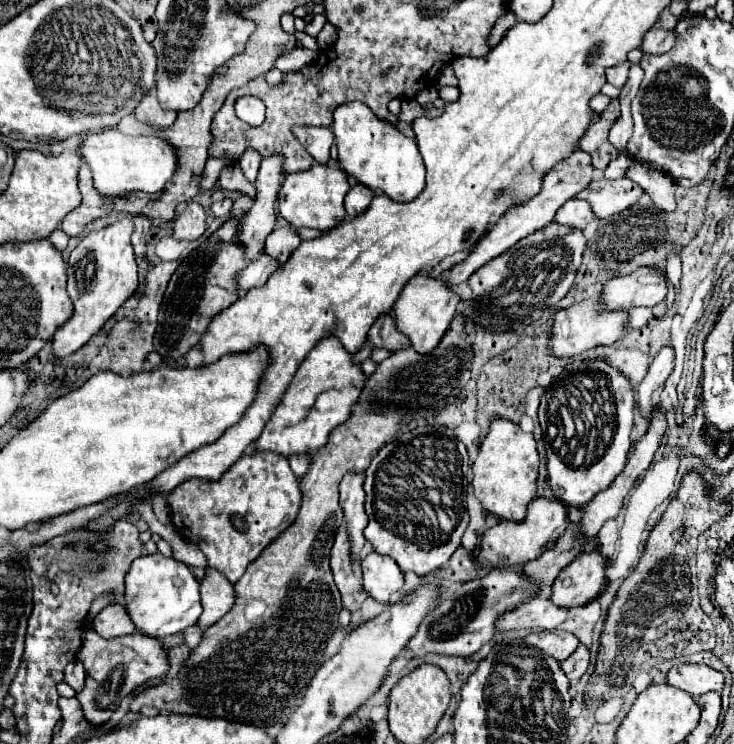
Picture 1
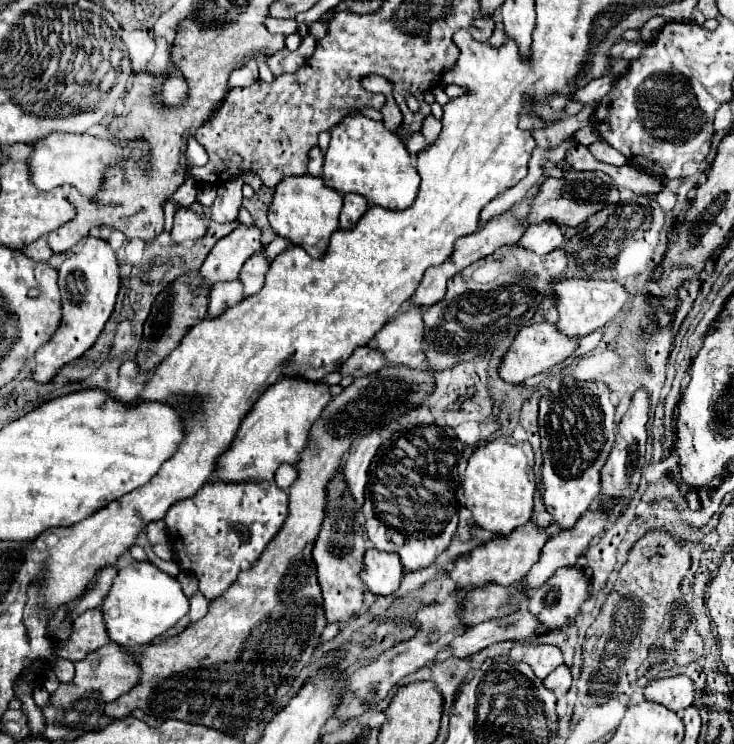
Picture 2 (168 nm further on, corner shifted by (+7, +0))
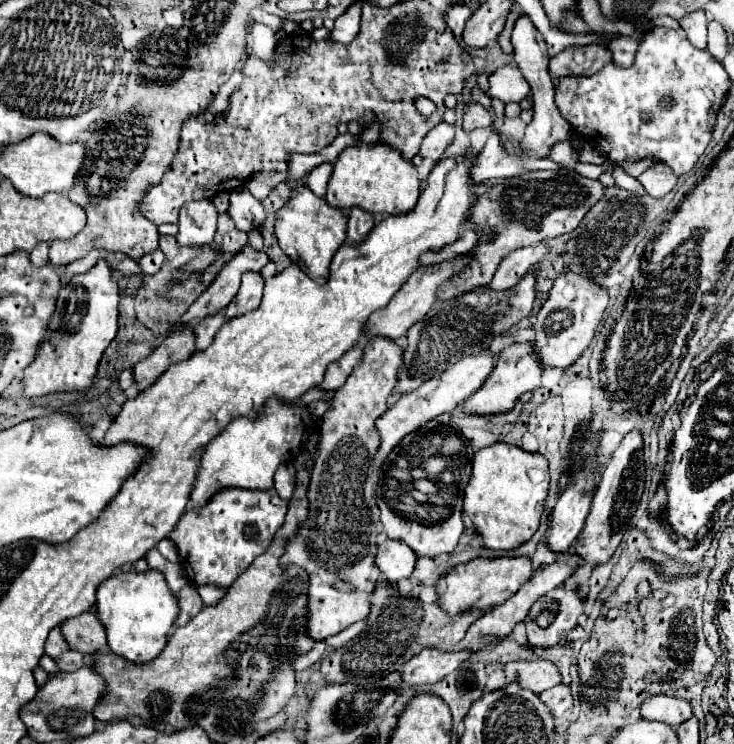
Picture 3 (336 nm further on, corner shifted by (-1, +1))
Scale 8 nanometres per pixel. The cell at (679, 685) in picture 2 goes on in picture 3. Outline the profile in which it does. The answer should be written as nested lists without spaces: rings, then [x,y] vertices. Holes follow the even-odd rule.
[[[654,695],[642,703],[640,715],[646,721],[660,721],[670,727],[678,727],[692,717],[692,711],[690,705],[680,697]]]

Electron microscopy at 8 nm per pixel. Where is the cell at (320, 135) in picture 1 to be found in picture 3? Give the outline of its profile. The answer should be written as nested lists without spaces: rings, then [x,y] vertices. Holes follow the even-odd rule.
[[[322,163],[318,167],[314,167],[308,175],[308,189],[318,195],[318,197],[324,197],[326,195],[326,187],[328,187],[328,181],[330,181],[330,175],[332,175],[332,165],[330,163]]]

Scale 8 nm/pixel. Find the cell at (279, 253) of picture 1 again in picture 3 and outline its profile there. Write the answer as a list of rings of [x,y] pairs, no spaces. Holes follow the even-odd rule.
[[[244,273],[238,295],[232,299],[232,305],[228,305],[224,317],[230,321],[248,311],[254,311],[262,301],[262,291],[264,291],[264,279],[260,277],[260,273]]]

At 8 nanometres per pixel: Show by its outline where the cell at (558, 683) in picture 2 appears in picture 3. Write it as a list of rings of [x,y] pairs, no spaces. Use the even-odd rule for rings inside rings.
[[[556,685],[544,693],[540,693],[540,701],[548,707],[550,715],[556,719],[556,717],[562,717],[564,711],[568,711],[572,707],[572,693],[570,693],[570,687],[568,685]]]

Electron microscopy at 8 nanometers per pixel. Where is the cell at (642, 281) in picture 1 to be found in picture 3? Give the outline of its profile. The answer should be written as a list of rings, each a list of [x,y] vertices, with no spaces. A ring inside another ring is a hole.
[[[564,273],[564,277],[558,277],[558,279],[554,281],[554,287],[552,287],[552,291],[550,291],[546,303],[542,305],[542,309],[540,309],[538,315],[536,315],[536,323],[532,325],[532,329],[536,331],[532,347],[534,347],[536,359],[540,361],[540,365],[542,365],[544,369],[550,369],[550,367],[554,367],[554,369],[566,369],[566,367],[574,365],[576,359],[578,359],[578,357],[586,351],[586,347],[590,345],[590,341],[592,341],[592,337],[594,337],[594,331],[596,331],[598,323],[602,321],[602,315],[604,315],[604,311],[606,311],[606,305],[608,305],[608,293],[606,293],[606,289],[594,285],[590,279],[580,277],[580,275],[576,275],[576,273]]]

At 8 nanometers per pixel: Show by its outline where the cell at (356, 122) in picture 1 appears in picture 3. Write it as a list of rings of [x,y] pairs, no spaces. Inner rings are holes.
[[[358,145],[358,147],[346,147],[338,159],[336,159],[336,171],[330,177],[326,201],[328,205],[336,209],[352,209],[360,207],[368,213],[384,213],[384,215],[400,215],[408,213],[416,207],[420,197],[420,181],[416,167],[410,161],[404,161],[396,149],[388,149],[388,145]]]

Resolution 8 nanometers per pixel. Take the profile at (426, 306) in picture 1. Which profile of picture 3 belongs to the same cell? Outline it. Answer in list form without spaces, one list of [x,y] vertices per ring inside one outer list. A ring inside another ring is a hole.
[[[368,339],[364,345],[364,355],[362,361],[354,367],[346,383],[334,393],[328,411],[322,417],[320,425],[320,449],[316,457],[316,465],[310,473],[310,483],[308,483],[308,517],[300,523],[298,533],[286,543],[286,553],[280,557],[280,565],[296,565],[302,567],[308,573],[308,611],[306,611],[306,633],[314,641],[324,641],[330,635],[336,635],[350,627],[356,621],[362,621],[368,617],[370,603],[368,597],[374,591],[378,579],[380,579],[380,569],[376,567],[376,537],[382,531],[380,525],[380,509],[374,503],[376,501],[376,491],[372,483],[372,473],[374,473],[374,457],[376,449],[380,447],[380,435],[376,431],[374,421],[384,415],[388,409],[388,397],[396,385],[398,369],[400,369],[400,355],[402,347],[388,339]],[[336,581],[346,581],[354,587],[354,591],[344,593],[332,587]]]

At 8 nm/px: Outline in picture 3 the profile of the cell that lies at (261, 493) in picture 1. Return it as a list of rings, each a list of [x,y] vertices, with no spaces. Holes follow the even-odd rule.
[[[222,489],[218,491],[208,505],[204,505],[200,511],[186,511],[176,529],[168,535],[168,539],[172,539],[180,551],[180,565],[186,573],[186,577],[194,583],[194,585],[218,585],[218,587],[230,587],[248,567],[250,563],[262,555],[268,545],[272,543],[274,533],[282,527],[284,517],[288,511],[288,503],[284,499],[278,497],[276,489],[266,489],[266,491],[250,491],[250,489]]]

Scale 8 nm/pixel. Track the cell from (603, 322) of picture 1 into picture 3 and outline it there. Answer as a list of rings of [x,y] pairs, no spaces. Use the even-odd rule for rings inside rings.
[[[532,343],[510,345],[498,355],[498,363],[496,363],[494,371],[490,373],[488,381],[472,397],[468,397],[460,405],[460,411],[464,415],[500,415],[500,413],[510,413],[514,409],[514,405],[516,405],[520,395],[540,387],[542,371],[544,369],[540,369],[540,363],[536,363],[536,355],[532,353]]]

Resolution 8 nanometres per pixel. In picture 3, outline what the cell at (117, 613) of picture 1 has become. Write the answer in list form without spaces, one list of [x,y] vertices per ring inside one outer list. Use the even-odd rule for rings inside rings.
[[[92,611],[66,619],[60,631],[66,643],[74,651],[80,651],[84,657],[88,657],[88,653],[94,653],[96,649],[102,649],[106,645],[104,627],[100,625],[100,621],[96,621],[96,615]]]

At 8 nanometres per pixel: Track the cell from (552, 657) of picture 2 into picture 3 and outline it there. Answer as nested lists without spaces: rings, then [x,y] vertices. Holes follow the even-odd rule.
[[[536,659],[536,661],[514,661],[514,663],[508,663],[508,665],[504,667],[504,675],[506,675],[506,683],[504,683],[504,687],[506,687],[508,683],[516,681],[522,689],[528,689],[528,691],[532,691],[532,693],[542,693],[542,691],[546,691],[546,689],[550,689],[550,687],[554,687],[554,685],[560,683],[560,673],[558,673],[556,665],[550,665],[550,661],[544,661],[544,659]]]

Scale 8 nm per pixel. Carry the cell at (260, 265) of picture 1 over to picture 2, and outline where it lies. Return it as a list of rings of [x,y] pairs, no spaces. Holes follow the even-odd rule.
[[[232,280],[232,282],[218,282],[212,292],[210,292],[210,302],[208,302],[208,316],[222,314],[226,308],[238,304],[242,300],[242,282]]]

